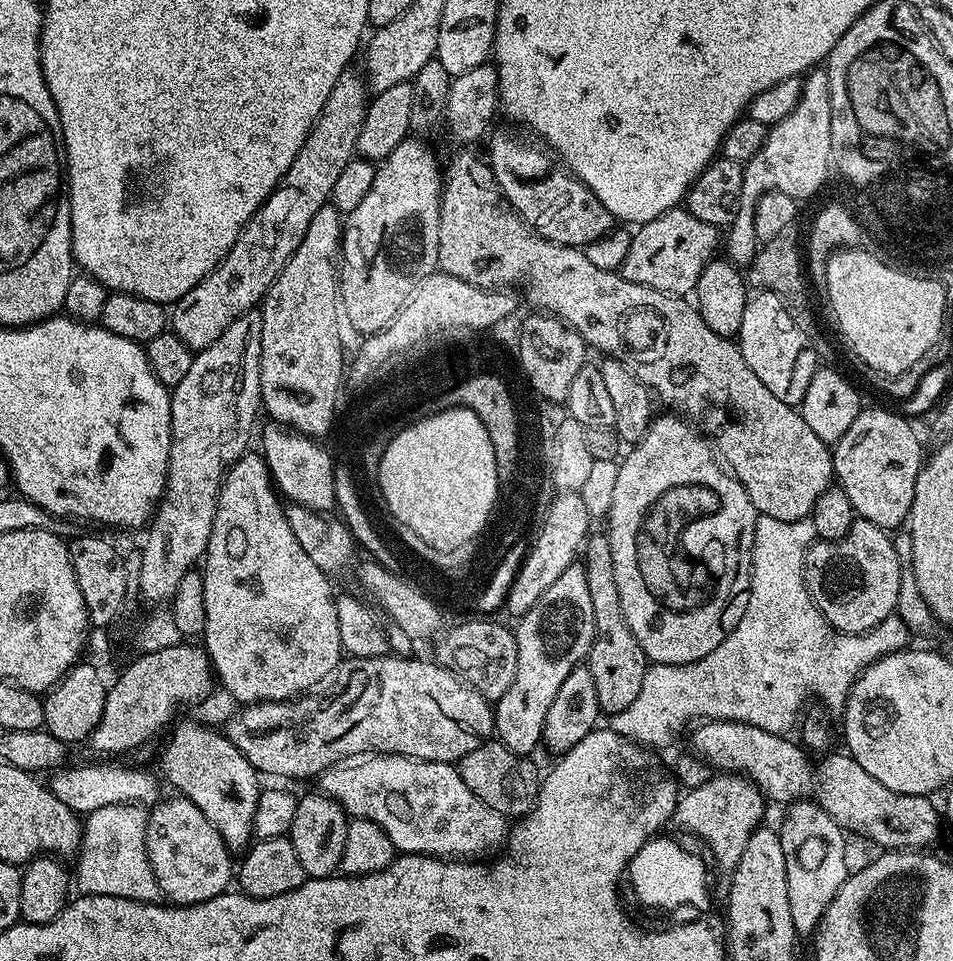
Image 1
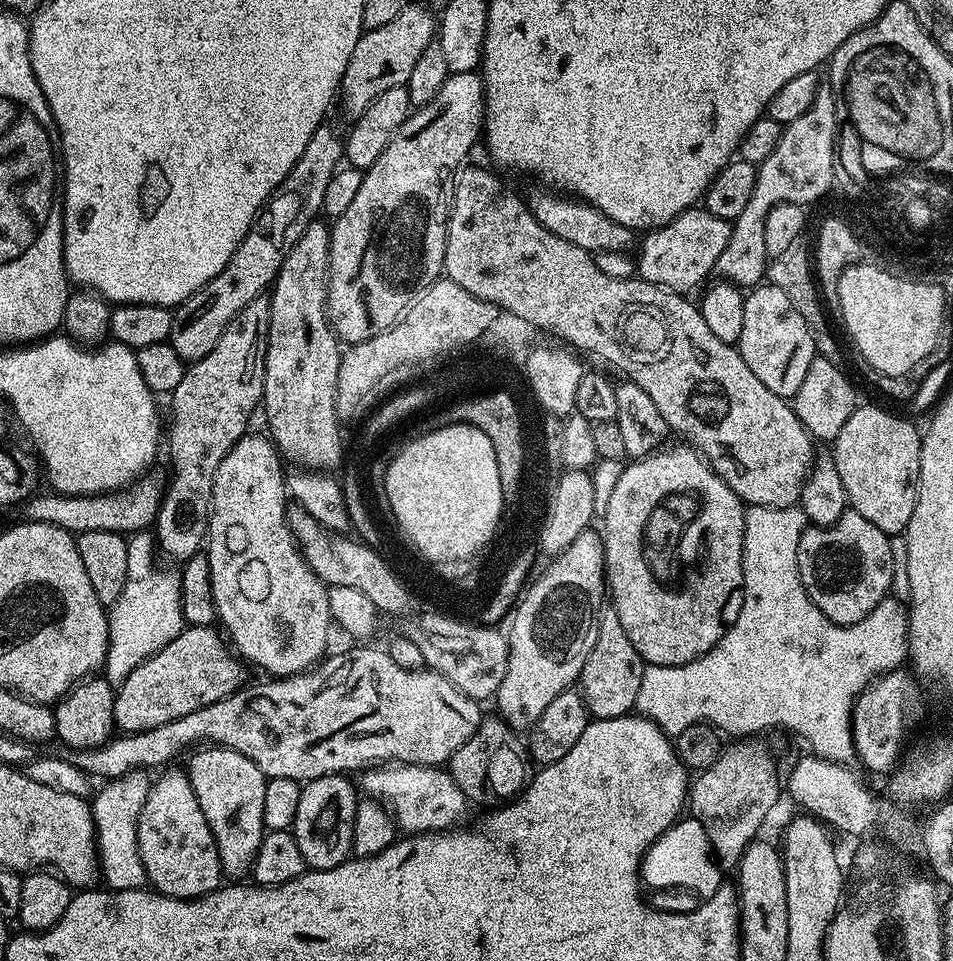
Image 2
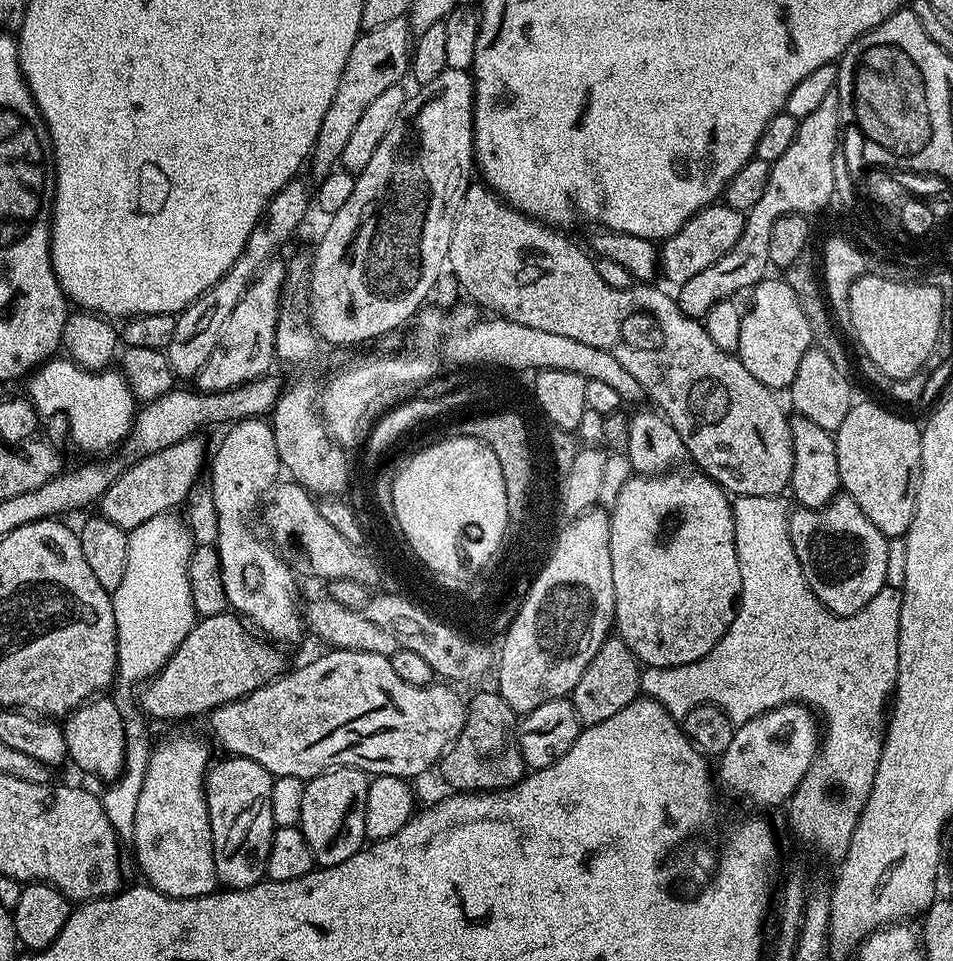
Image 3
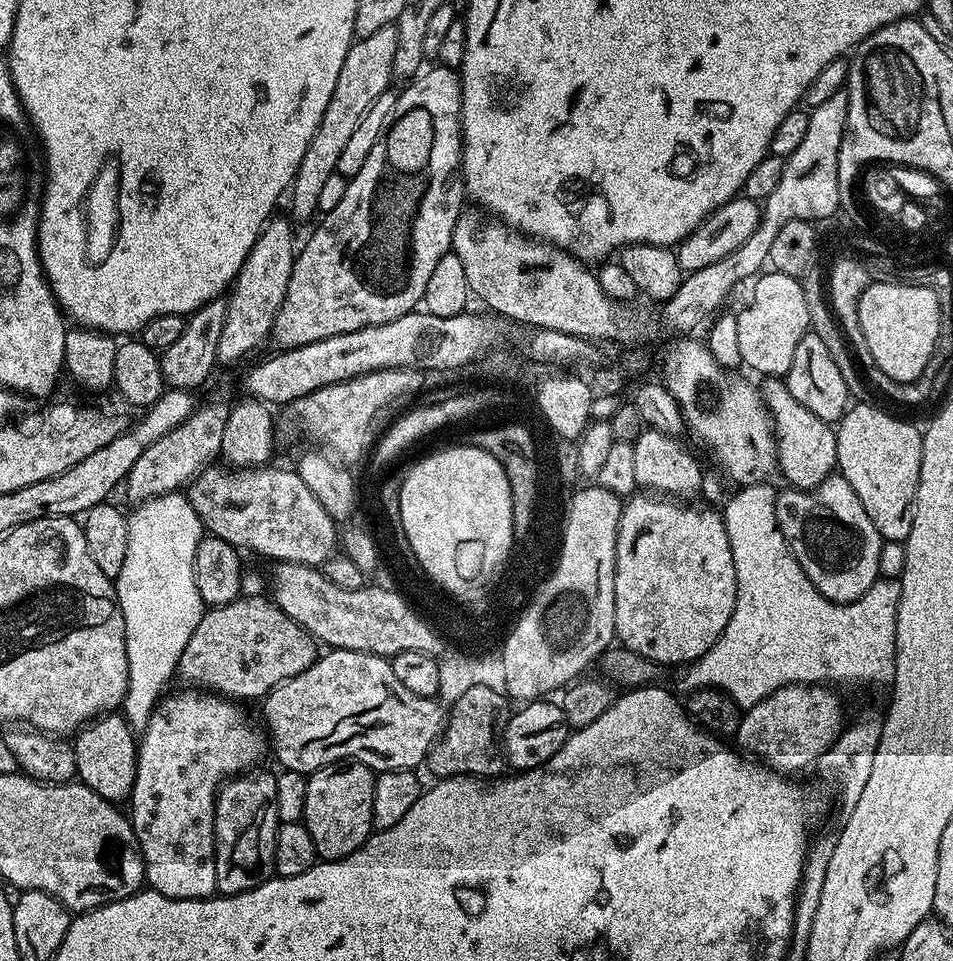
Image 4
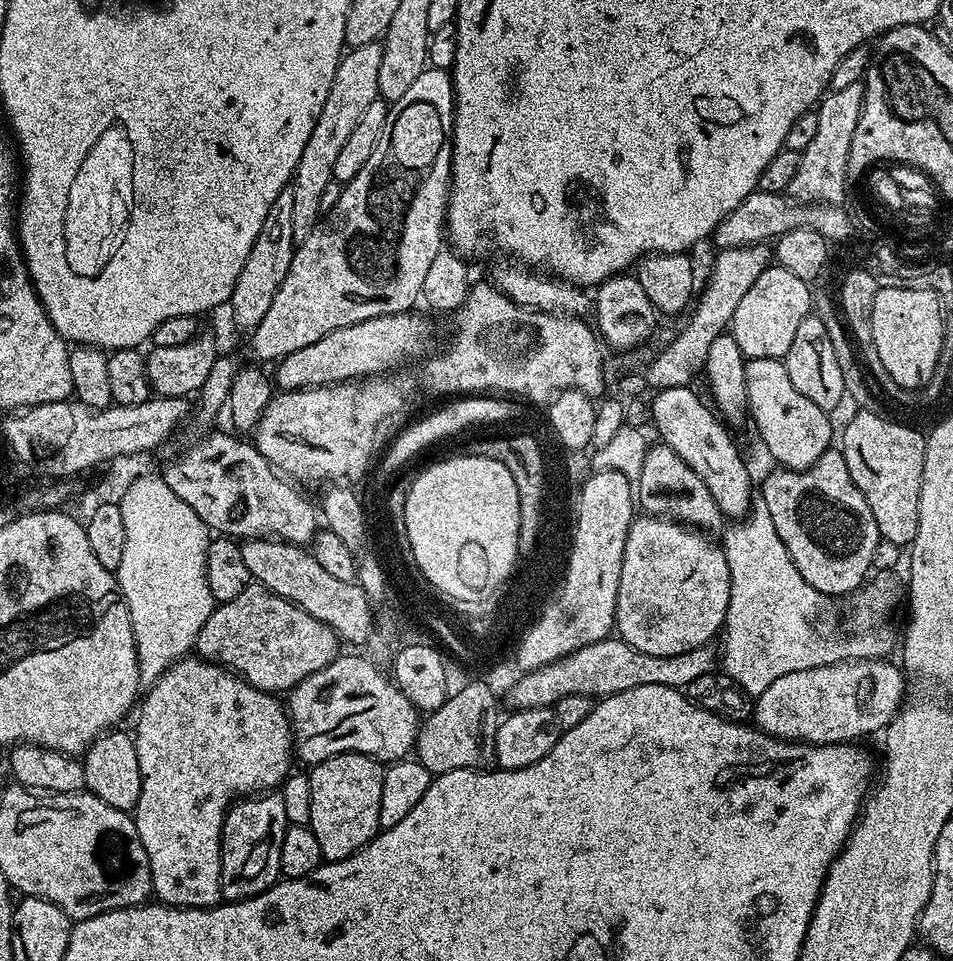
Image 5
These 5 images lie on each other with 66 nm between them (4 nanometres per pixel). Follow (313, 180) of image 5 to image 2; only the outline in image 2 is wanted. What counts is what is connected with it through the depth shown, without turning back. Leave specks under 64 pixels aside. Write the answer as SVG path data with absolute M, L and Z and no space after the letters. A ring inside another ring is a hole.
M409 2L386 26L369 28L361 32L350 62L346 62L344 77L340 80L338 104L344 107L349 121L355 122L380 94L395 87L405 87L422 50L434 42L438 32L438 20L427 3Z

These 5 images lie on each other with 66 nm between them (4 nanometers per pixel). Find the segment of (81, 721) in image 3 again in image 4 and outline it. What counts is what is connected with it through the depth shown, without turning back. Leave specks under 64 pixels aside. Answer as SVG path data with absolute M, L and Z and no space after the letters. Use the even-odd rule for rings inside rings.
M120 714L97 716L91 724L84 725L74 736L76 749L76 775L94 794L113 802L127 801L136 782L137 733Z

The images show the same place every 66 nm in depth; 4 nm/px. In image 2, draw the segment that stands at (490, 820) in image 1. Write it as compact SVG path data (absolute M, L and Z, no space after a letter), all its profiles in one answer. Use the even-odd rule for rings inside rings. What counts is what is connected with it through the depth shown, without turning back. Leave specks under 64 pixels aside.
M396 764L395 766L376 766L373 767L371 770L365 771L363 773L364 776L364 788L369 797L374 800L379 800L381 804L384 805L385 808L388 809L389 812L392 813L392 819L396 821L396 827L399 829L401 833L404 834L423 834L426 832L447 832L459 825L461 823L460 820L464 816L464 811L470 807L470 801L467 796L462 794L462 790L457 786L454 782L454 778L445 770L443 767L440 766L429 766L427 764Z

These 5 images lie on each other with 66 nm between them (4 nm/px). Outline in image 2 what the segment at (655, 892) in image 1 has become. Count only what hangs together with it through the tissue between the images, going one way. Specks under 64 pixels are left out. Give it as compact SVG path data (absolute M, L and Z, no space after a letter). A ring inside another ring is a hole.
M693 816L678 820L660 835L641 860L641 879L654 888L684 888L708 899L722 887L723 871L705 827Z

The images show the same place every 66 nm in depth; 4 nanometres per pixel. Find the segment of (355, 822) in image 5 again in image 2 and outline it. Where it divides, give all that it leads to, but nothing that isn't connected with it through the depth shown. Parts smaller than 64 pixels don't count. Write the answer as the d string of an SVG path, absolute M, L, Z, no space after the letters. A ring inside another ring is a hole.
M344 774L323 776L307 781L300 789L298 810L294 813L291 833L302 850L302 858L309 869L333 868L353 855L354 814L358 803L356 788Z

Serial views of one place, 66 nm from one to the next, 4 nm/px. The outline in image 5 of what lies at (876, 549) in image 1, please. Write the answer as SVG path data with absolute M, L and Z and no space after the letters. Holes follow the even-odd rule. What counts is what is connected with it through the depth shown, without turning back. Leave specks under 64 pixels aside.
M839 450L826 451L811 466L804 469L803 472L794 472L791 470L775 471L770 473L764 480L762 499L766 502L766 510L770 510L770 522L774 522L774 530L778 530L778 538L782 538L782 546L786 546L786 550L790 554L794 566L798 566L798 574L802 574L802 578L806 578L806 582L810 582L810 586L814 586L814 590L818 590L827 598L844 596L847 592L854 591L860 583L863 582L864 584L873 571L872 559L874 558L874 546L878 546L878 542L881 540L880 531L874 522L874 514L870 514L870 506L866 506L866 498L862 498L862 490L858 490L854 486L854 482L850 478L850 470L846 470L843 452Z

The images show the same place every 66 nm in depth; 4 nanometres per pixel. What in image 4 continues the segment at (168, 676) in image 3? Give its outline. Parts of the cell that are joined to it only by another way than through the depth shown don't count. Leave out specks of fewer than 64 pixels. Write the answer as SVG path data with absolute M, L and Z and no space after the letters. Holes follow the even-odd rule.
M244 594L239 600L226 606L208 608L205 611L202 622L198 622L198 630L190 634L190 642L182 652L178 676L179 679L185 680L185 685L207 690L224 698L231 698L237 702L256 699L259 701L282 682L302 674L302 670L309 668L318 658L316 648L318 649L316 637L294 618L287 616L267 595L264 597Z

